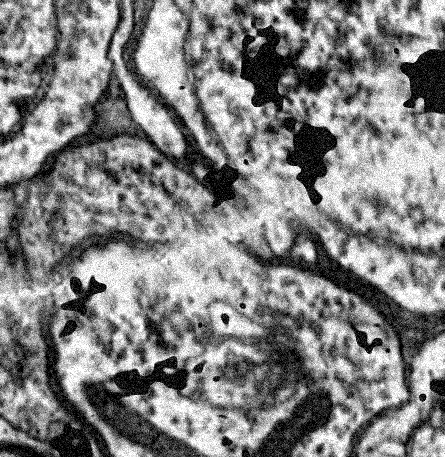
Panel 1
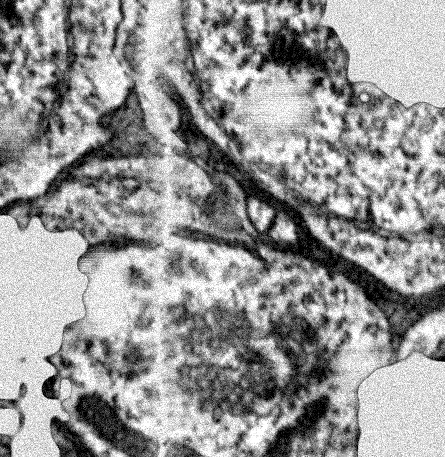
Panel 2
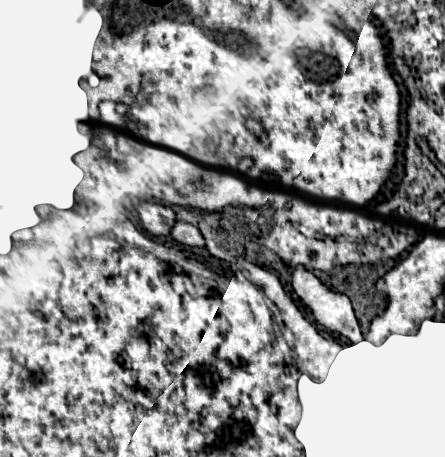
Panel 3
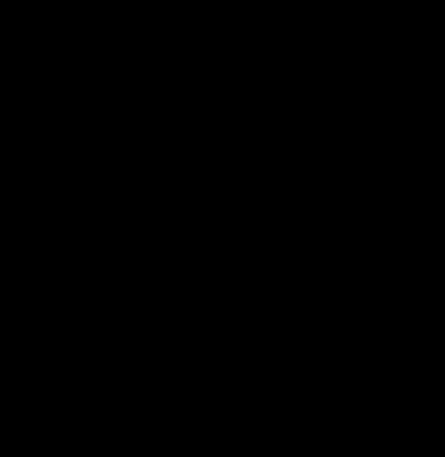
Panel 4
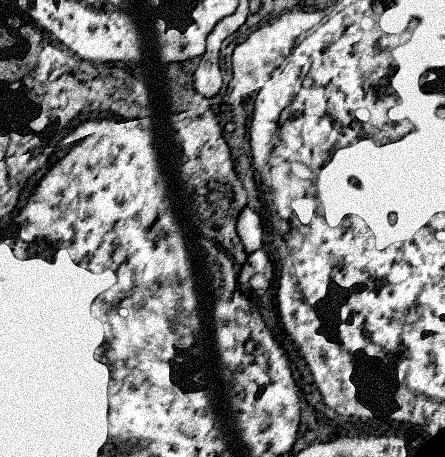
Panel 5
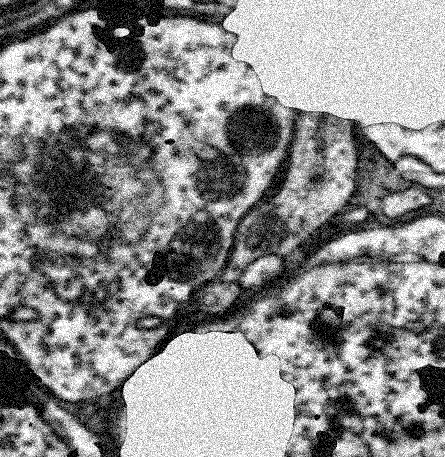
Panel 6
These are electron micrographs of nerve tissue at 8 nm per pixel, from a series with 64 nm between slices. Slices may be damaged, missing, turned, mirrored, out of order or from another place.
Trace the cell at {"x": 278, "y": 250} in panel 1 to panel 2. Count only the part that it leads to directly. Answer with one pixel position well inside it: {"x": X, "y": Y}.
{"x": 261, "y": 214}

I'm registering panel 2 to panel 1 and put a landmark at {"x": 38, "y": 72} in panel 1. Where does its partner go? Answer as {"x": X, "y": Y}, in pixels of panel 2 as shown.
{"x": 53, "y": 88}

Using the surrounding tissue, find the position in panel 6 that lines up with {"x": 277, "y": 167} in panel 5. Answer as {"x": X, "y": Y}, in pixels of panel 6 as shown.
{"x": 317, "y": 272}

